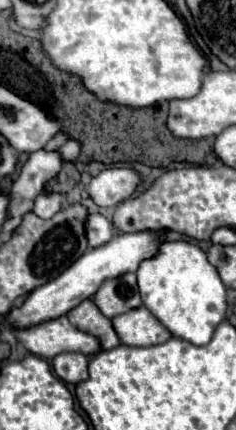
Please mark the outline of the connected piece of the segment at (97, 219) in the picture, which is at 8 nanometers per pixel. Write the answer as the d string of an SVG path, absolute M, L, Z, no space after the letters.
M89 215L87 219L87 239L91 247L105 245L113 237L113 227L103 215Z

